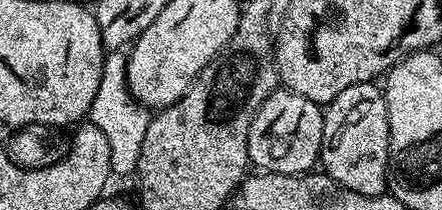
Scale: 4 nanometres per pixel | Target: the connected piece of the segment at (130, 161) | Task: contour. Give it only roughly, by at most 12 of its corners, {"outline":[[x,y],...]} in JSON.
{"outline":[[105,54],[88,120],[111,170],[136,174],[150,110],[127,87],[128,56]]}

